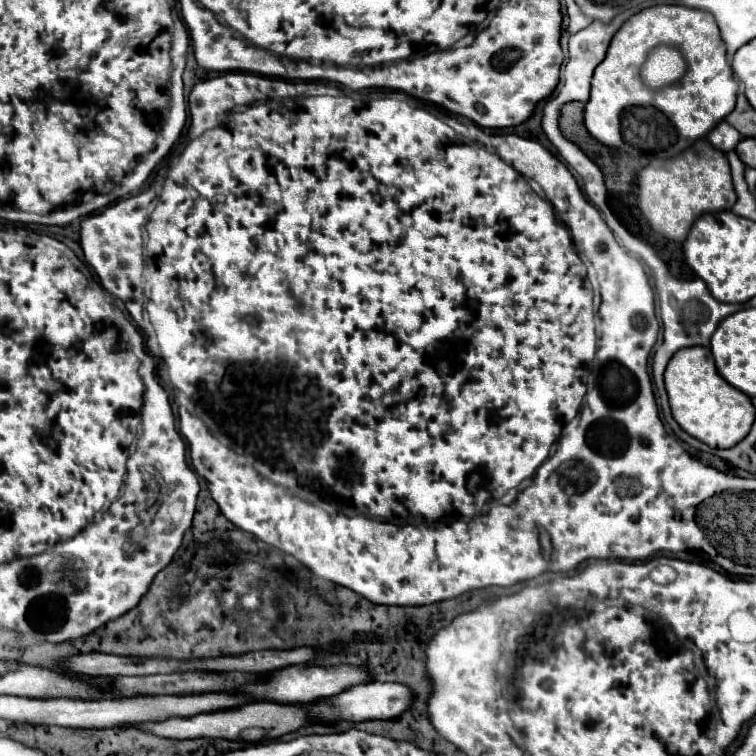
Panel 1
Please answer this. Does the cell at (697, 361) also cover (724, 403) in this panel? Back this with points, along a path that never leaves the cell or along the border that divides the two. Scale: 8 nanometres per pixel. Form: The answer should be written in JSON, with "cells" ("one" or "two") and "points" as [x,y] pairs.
{"cells":"one","points":[[711,370],[717,391]]}

